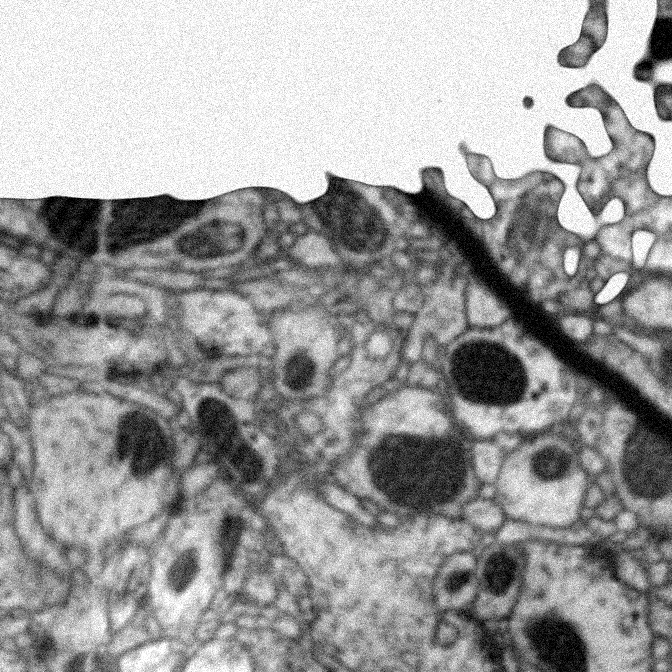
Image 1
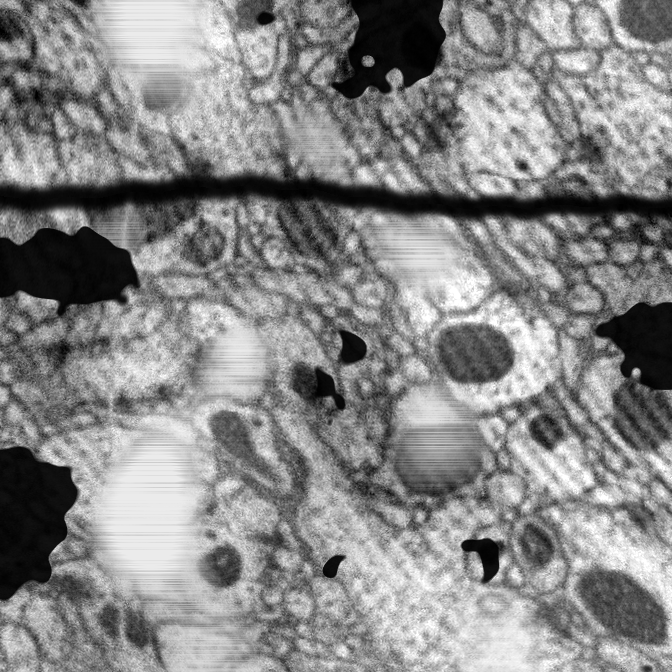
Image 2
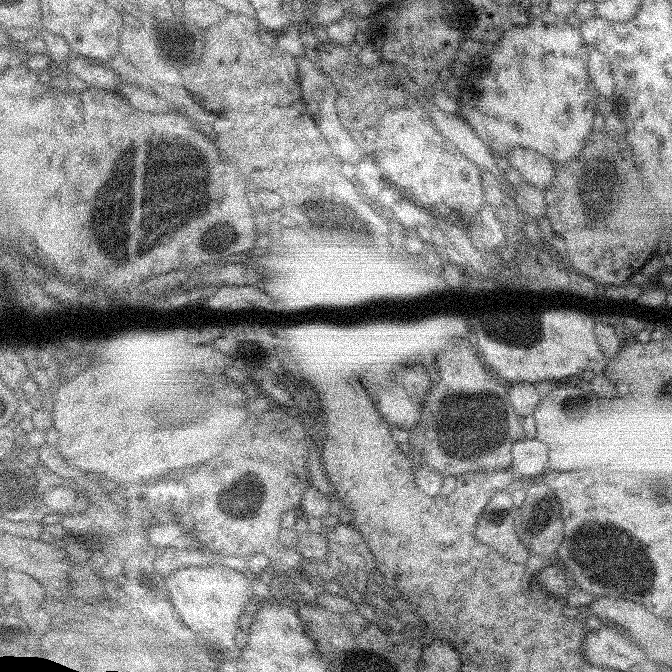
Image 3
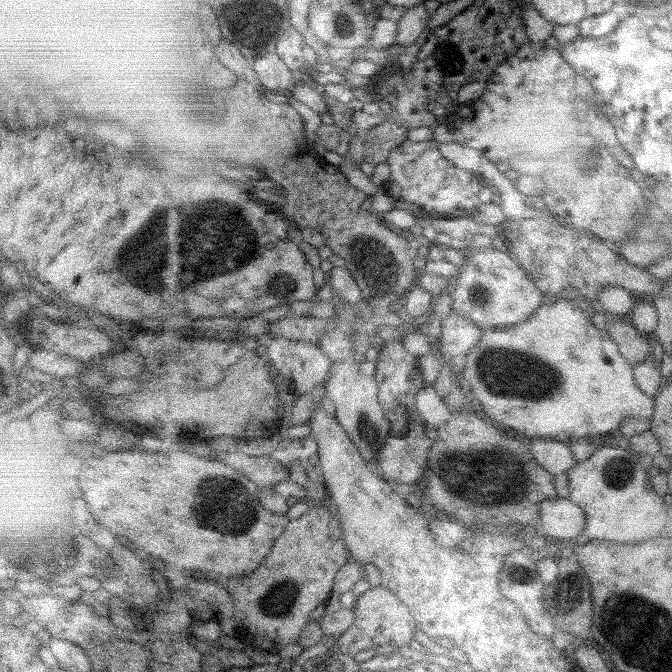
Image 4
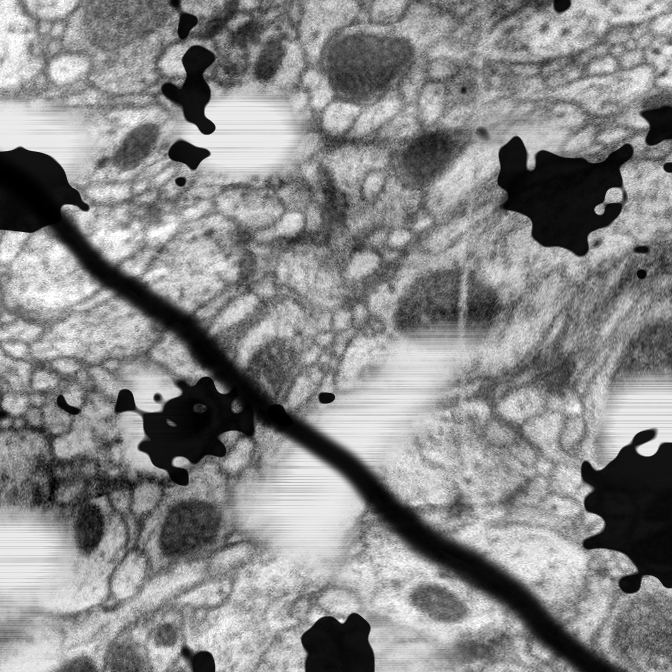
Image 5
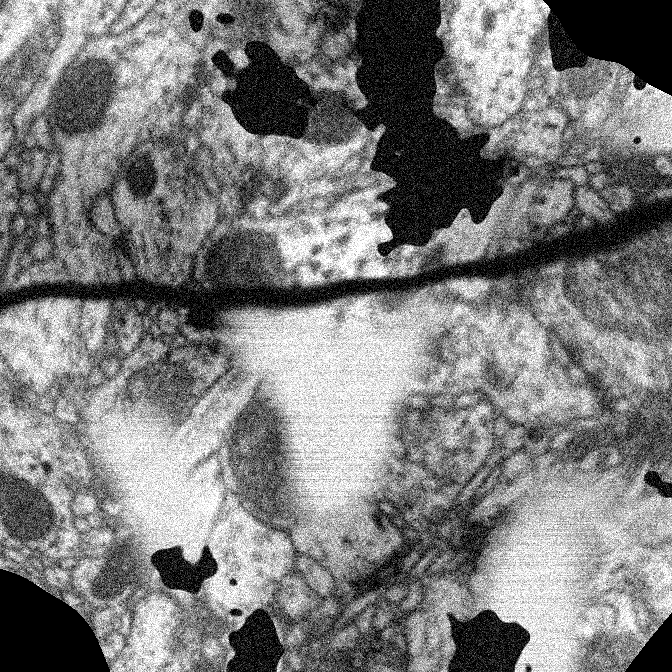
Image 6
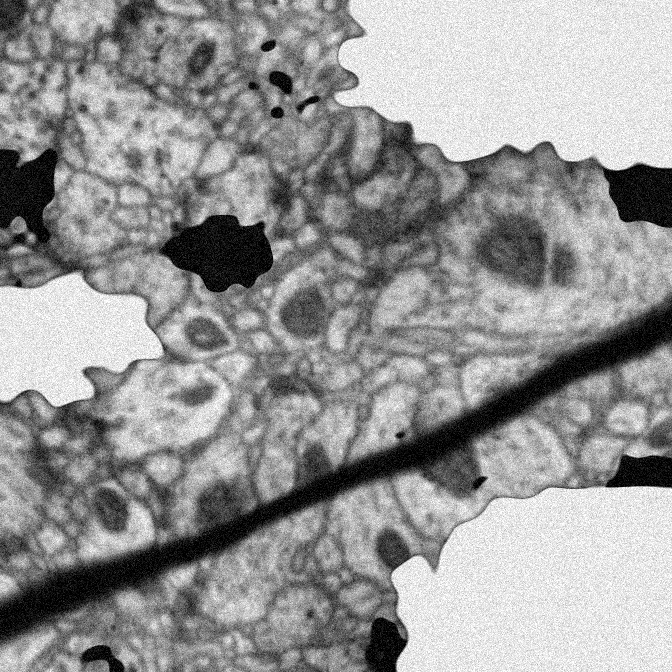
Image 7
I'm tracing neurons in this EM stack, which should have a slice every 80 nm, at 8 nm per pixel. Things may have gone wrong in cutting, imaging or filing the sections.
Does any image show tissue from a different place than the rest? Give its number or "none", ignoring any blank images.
6

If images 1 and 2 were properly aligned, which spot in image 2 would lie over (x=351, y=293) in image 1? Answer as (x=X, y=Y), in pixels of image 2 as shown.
(x=313, y=292)

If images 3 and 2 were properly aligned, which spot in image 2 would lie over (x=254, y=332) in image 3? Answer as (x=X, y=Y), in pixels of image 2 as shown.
(x=233, y=406)

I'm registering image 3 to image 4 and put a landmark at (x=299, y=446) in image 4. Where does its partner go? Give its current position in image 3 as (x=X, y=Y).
(x=253, y=335)

